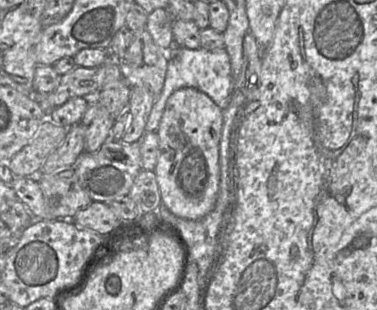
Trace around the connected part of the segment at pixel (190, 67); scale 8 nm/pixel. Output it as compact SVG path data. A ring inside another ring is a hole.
M179 48L169 59L164 85L148 116L145 131L157 132L164 108L171 94L181 88L192 87L207 94L220 109L225 109L233 93L230 57L223 49Z

